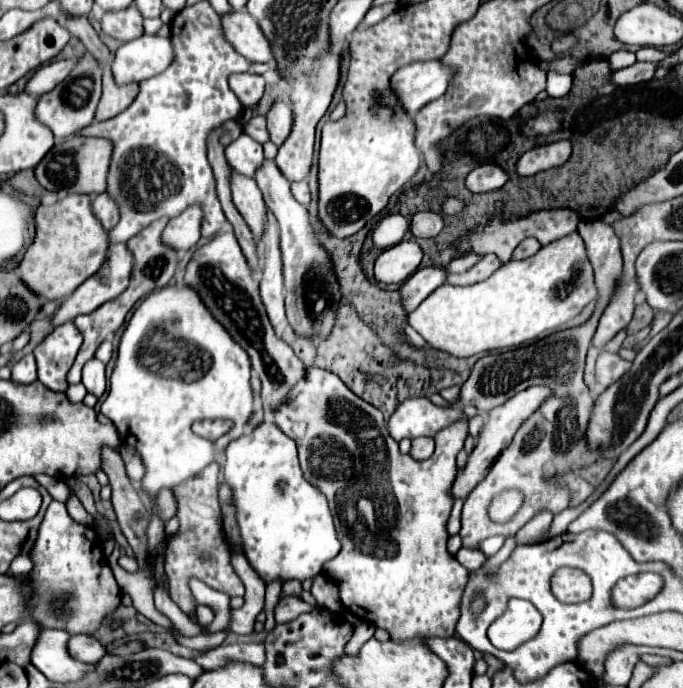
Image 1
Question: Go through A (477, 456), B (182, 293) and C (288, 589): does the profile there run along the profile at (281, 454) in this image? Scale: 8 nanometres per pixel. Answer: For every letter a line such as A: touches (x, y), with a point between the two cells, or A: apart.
A: apart
B: touches (227, 446)
C: touches (293, 579)

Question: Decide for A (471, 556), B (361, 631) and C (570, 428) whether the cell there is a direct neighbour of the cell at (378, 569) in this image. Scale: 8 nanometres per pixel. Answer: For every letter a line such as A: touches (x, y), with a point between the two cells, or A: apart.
A: touches (461, 564)
B: touches (368, 622)
C: touches (434, 441)

